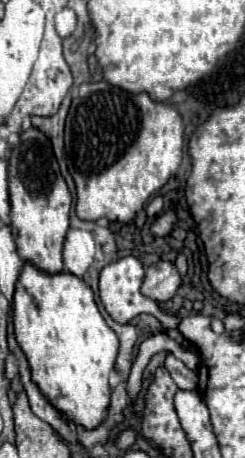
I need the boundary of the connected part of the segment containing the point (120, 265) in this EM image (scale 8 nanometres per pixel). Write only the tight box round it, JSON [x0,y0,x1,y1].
[99,256,181,328]

